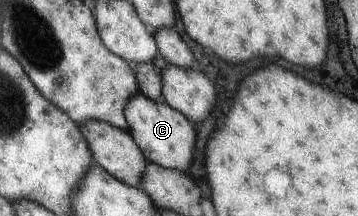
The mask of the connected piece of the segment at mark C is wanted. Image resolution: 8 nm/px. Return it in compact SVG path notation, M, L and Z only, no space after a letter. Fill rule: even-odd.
M136 93L125 106L126 122L128 131L133 135L134 142L142 148L145 158L151 163L167 169L178 169L185 171L192 160L194 154L194 138L196 132L179 110L174 110L164 100L155 101L142 93Z

